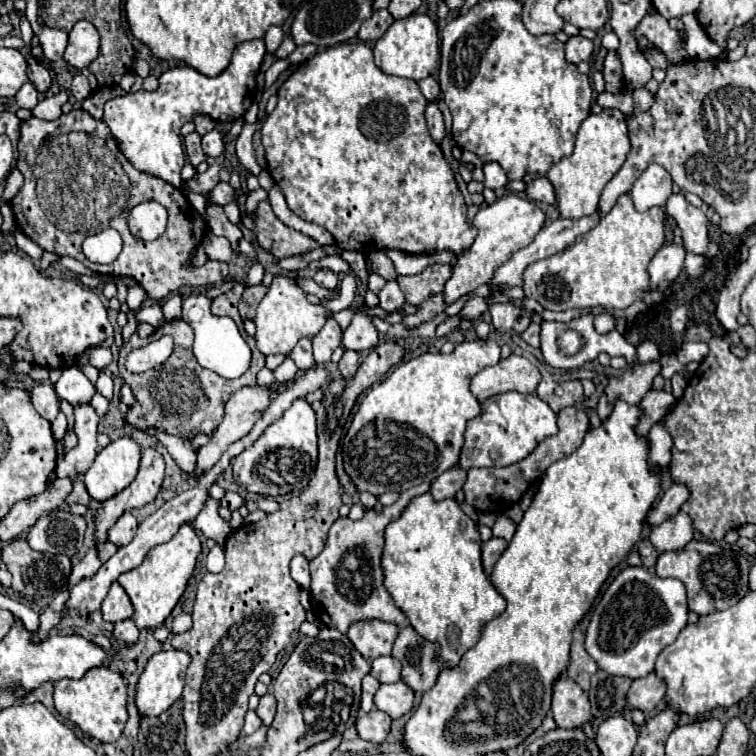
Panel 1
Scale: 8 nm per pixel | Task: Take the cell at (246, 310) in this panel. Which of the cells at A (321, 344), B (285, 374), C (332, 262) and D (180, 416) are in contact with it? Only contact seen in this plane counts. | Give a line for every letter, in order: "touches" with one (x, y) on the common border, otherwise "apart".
A: apart
B: apart
C: apart
D: touches (238, 305)

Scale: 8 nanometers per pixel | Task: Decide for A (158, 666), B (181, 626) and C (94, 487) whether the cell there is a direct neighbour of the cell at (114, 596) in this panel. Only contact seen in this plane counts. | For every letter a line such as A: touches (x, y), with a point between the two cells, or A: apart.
A: apart
B: apart
C: apart

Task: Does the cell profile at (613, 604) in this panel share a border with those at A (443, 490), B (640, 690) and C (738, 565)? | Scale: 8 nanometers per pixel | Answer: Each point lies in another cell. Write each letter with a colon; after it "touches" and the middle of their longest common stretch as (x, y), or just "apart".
A: apart
B: touches (643, 676)
C: touches (679, 581)

